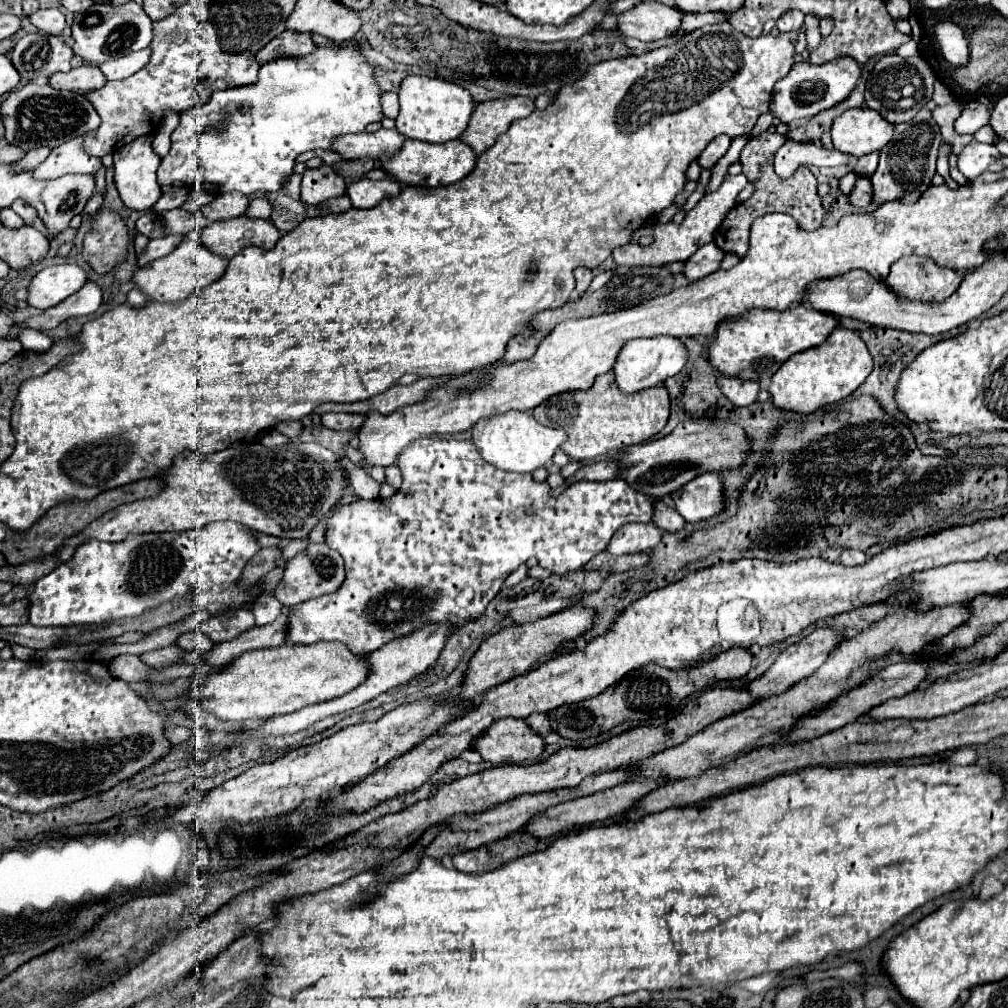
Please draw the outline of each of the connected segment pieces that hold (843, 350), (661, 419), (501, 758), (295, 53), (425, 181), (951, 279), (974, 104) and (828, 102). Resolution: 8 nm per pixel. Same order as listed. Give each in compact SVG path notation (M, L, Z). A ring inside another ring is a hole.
M835 329L825 345L809 349L809 353L797 353L797 357L785 361L785 365L781 365L781 369L771 377L769 393L777 409L811 415L855 393L871 371L873 357L861 337L849 329Z
M613 371L597 377L595 385L587 391L567 391L567 393L559 393L553 395L551 399L543 401L541 405L537 405L533 409L533 417L537 421L541 421L543 425L549 427L563 427L567 433L567 441L563 443L563 451L571 457L571 459L595 459L599 455L605 455L609 451L621 451L629 445L637 445L643 441L649 441L651 437L655 437L669 419L669 391L665 387L651 387L651 389L643 389L637 393L623 393L617 383L615 383L615 375Z
M501 719L477 737L471 749L491 765L523 763L543 753L543 739L521 719Z
M285 33L281 37L275 37L273 41L269 41L269 45L265 45L259 53L257 53L257 63L265 65L269 61L277 61L277 59L303 59L305 55L311 55L317 49L317 45L313 43L309 33Z
M407 139L399 155L393 161L381 161L381 165L389 175L395 175L399 183L417 187L441 187L467 177L477 167L477 155L461 139L449 141L445 145L425 145L423 141Z
M901 257L891 265L891 273L885 283L907 299L947 299L965 277L963 271L941 267L931 257Z
M971 101L967 109L959 115L955 121L955 131L957 133L975 133L977 129L985 127L991 119L991 109L987 105L981 105L979 101Z
M837 57L825 65L811 65L809 61L797 63L789 71L787 77L775 83L769 111L773 113L775 119L779 119L779 123L787 123L787 125L791 125L797 119L815 117L817 113L831 109L839 105L841 101L845 101L855 89L859 75L861 75L861 65L853 61L851 57Z

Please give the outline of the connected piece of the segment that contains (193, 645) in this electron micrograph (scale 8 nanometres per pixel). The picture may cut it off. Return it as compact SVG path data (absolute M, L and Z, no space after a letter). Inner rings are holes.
M193 631L193 633L185 633L177 639L177 645L183 647L185 651L199 651L199 653L209 653L213 643L209 641L209 637L205 637L201 631Z

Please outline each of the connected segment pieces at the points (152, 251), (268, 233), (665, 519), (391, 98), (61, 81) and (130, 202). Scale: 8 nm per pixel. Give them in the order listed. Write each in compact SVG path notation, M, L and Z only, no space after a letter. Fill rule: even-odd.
M169 235L169 237L163 237L163 239L153 239L149 241L145 253L139 257L143 261L143 265L151 259L159 259L159 257L165 257L169 255L179 243L183 241L183 237L177 237L177 235Z
M247 215L233 217L227 221L215 221L201 229L201 243L221 257L231 259L241 249L257 245L273 249L279 241L279 231L269 219L251 219Z
M661 499L661 505L665 505L665 509L661 509L661 517L657 517L657 527L667 533L681 531L685 527L685 519L679 513L675 513L675 509L667 501Z
M387 91L387 93L381 95L381 109L383 109L385 117L391 117L391 119L397 117L397 113L399 113L399 99L397 99L395 91Z
M81 65L71 69L69 73L55 73L49 79L49 85L53 89L67 89L81 95L101 89L105 83L107 83L107 77L101 73L99 67L93 67L93 65Z
M143 135L143 137L137 137L129 145L123 145L121 149L117 149L113 153L117 191L121 195L123 205L129 207L129 209L135 209L135 211L151 209L151 205L155 205L157 199L161 197L161 187L155 179L155 171L161 163L161 157L155 155L155 151L151 149L151 143L153 143L153 135Z

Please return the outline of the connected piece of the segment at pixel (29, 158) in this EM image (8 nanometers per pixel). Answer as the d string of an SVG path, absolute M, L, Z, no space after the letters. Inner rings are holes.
M35 149L35 151L29 151L19 163L17 163L17 169L35 169L39 163L43 163L47 157L49 157L51 149Z

